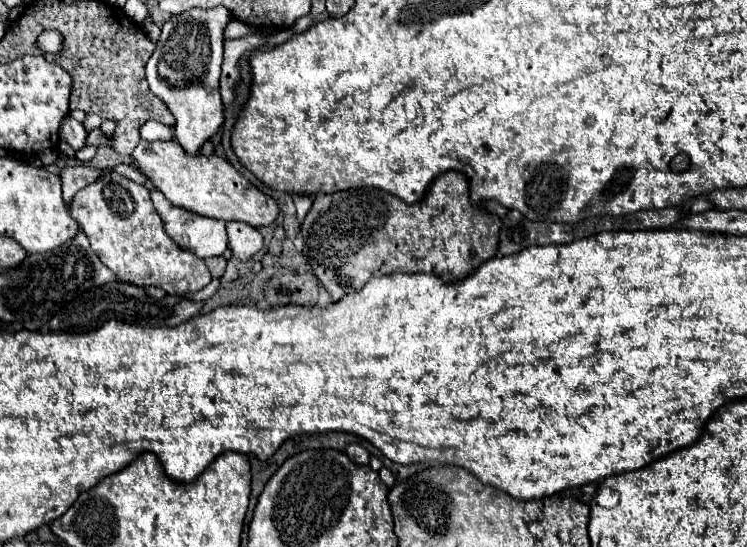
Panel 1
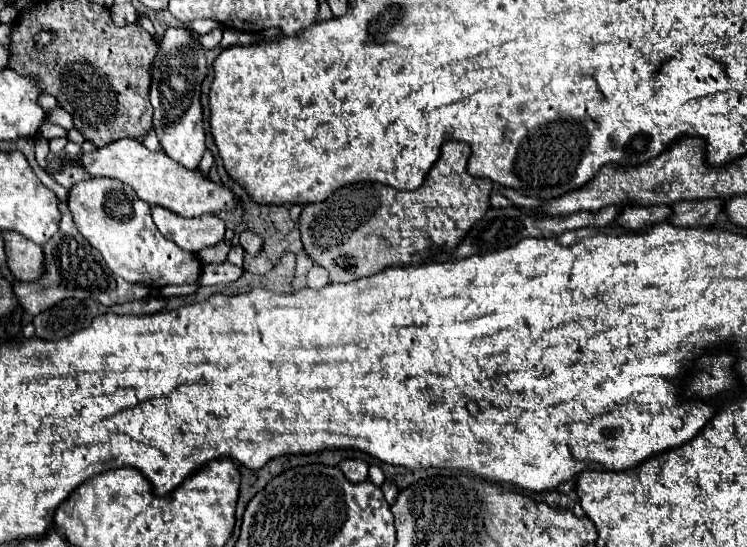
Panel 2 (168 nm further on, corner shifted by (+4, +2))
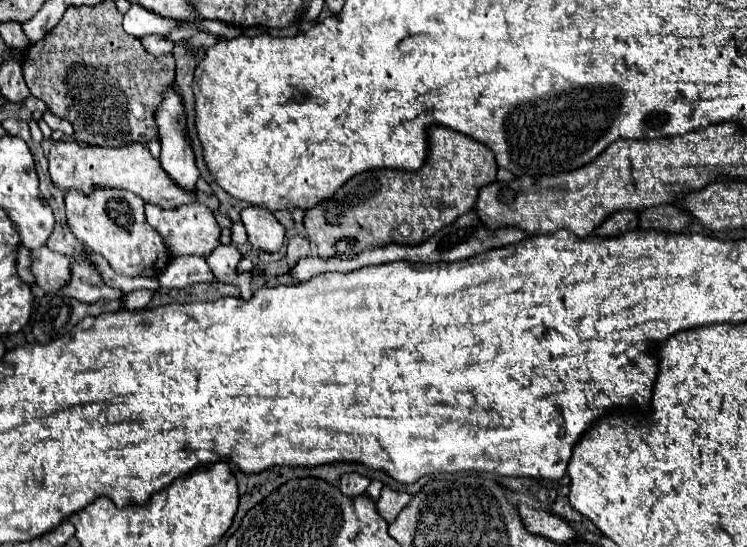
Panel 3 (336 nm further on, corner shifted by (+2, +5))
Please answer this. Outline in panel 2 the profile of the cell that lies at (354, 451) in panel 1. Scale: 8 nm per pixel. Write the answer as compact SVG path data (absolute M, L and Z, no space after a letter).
M346 458L346 460L342 460L340 468L342 468L344 476L350 482L362 482L368 476L368 464L364 460L358 460L358 458Z

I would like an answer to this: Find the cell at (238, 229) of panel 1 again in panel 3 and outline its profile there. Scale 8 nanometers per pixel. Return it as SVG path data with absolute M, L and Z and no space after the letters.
M246 207L242 211L242 223L248 231L248 241L252 243L252 247L270 253L282 247L284 227L268 209Z

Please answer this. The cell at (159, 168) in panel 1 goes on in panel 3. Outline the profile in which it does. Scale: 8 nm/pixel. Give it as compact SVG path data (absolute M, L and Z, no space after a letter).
M74 139L58 141L52 145L48 153L48 173L52 183L58 189L76 189L84 195L90 195L94 187L108 187L108 189L126 189L136 193L144 199L144 203L152 203L164 209L174 209L184 203L194 203L196 195L186 193L178 185L172 185L172 179L160 167L160 161L152 157L146 145L130 143L128 147L106 149L106 147L76 143Z

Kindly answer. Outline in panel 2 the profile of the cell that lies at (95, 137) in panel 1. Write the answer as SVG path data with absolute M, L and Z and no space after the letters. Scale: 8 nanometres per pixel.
M48 121L42 124L39 132L39 135L45 139L51 139L54 137L66 137L67 134L68 134L68 131L66 129L62 128L59 125L52 124Z

